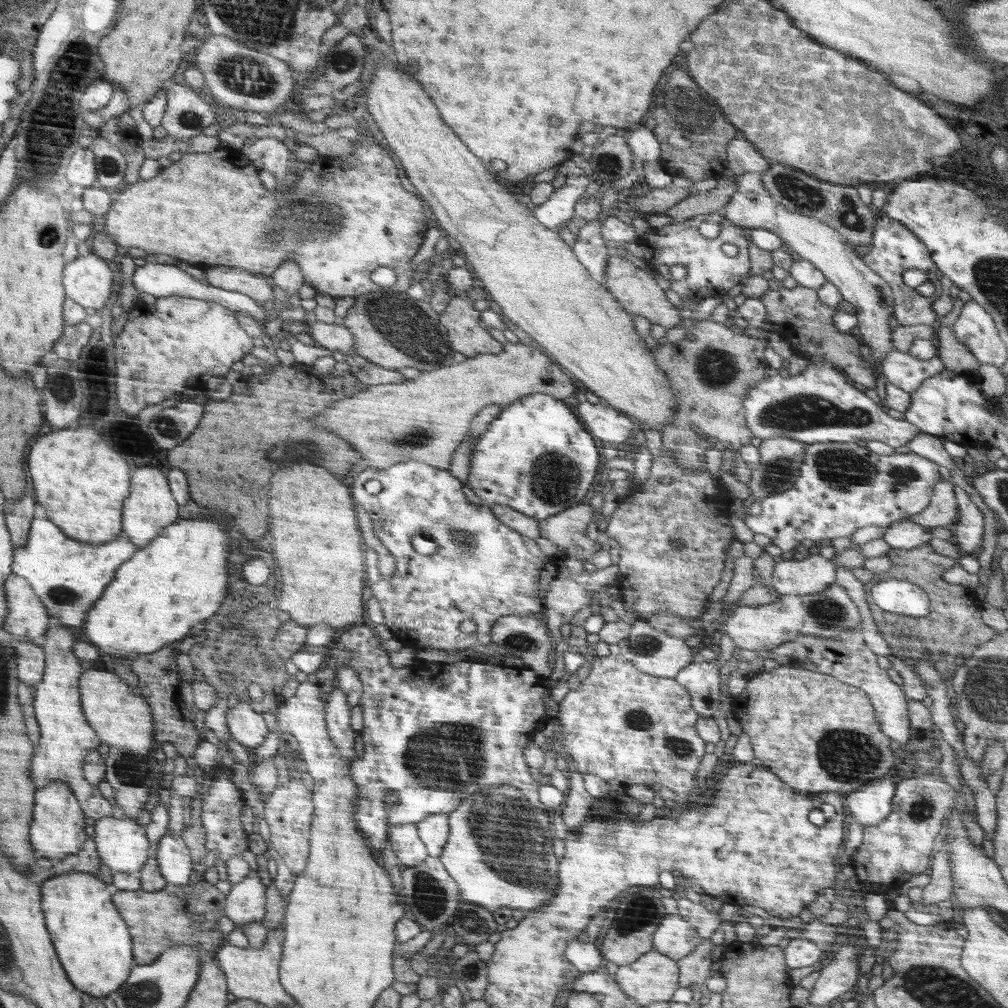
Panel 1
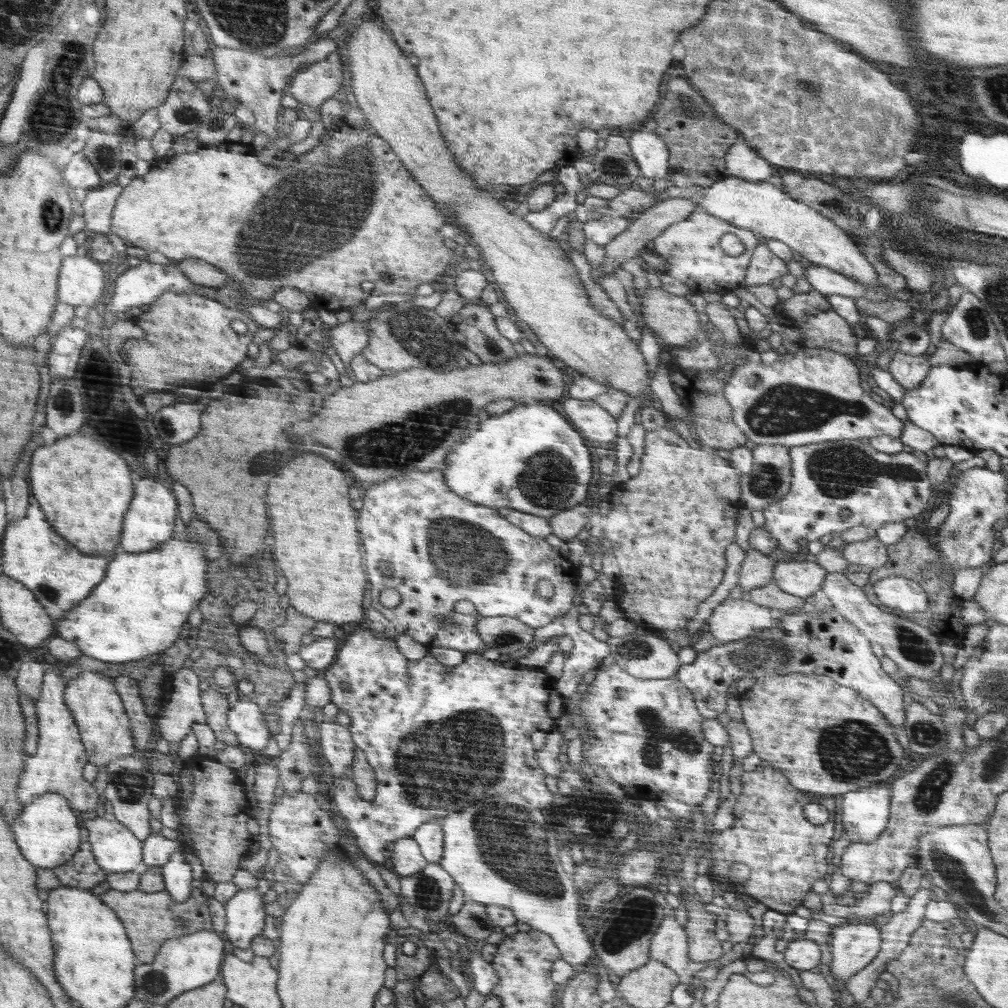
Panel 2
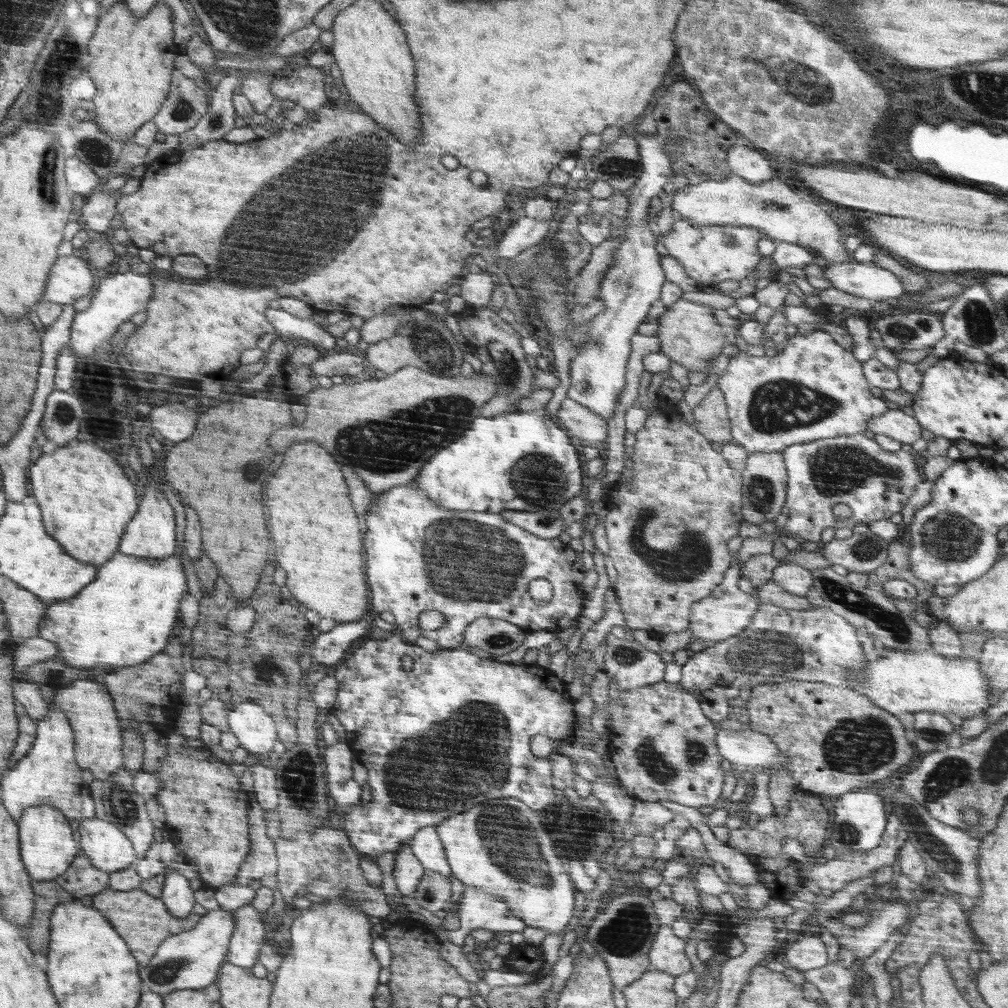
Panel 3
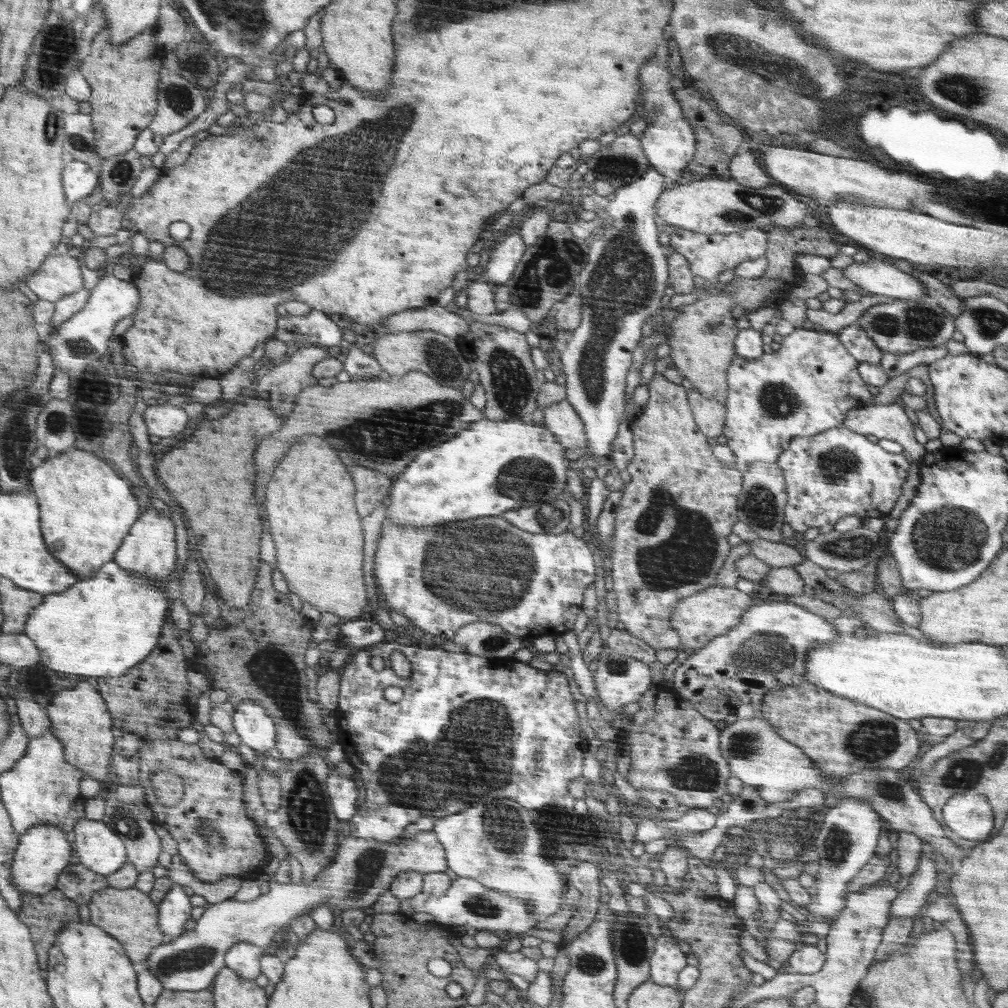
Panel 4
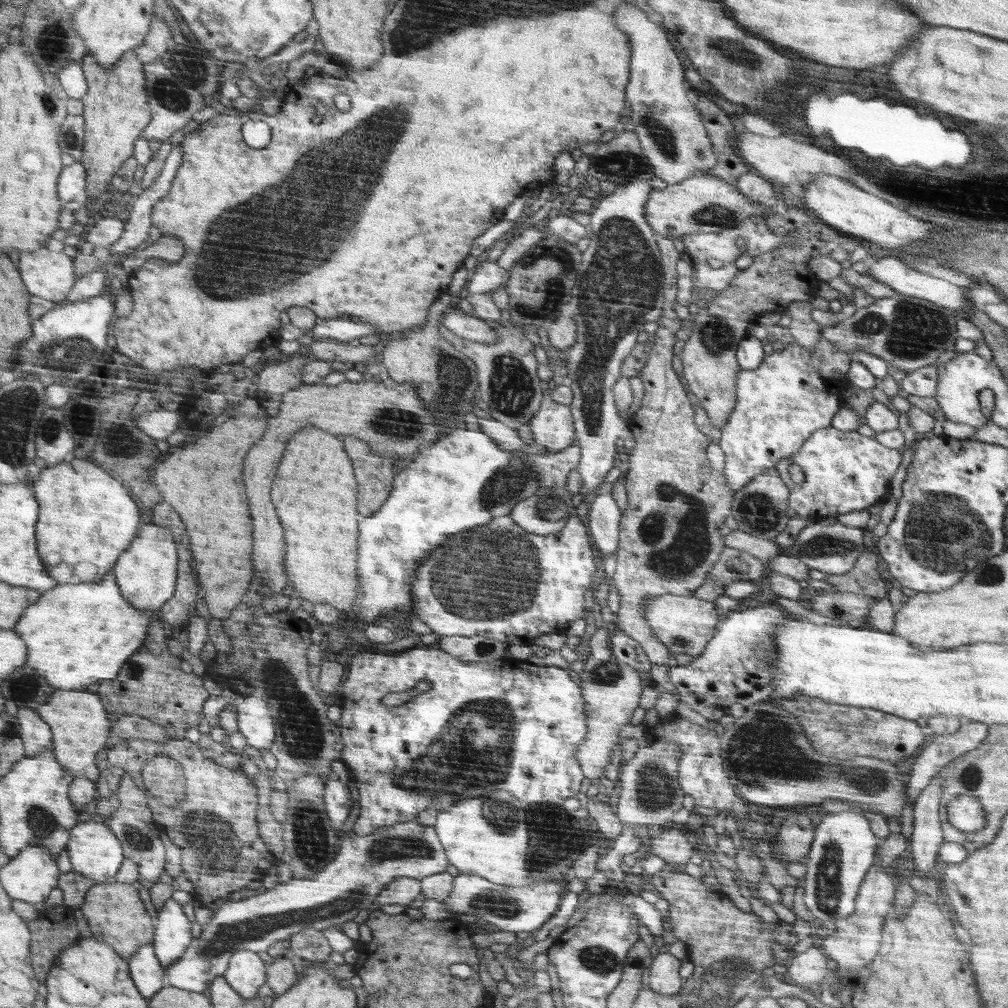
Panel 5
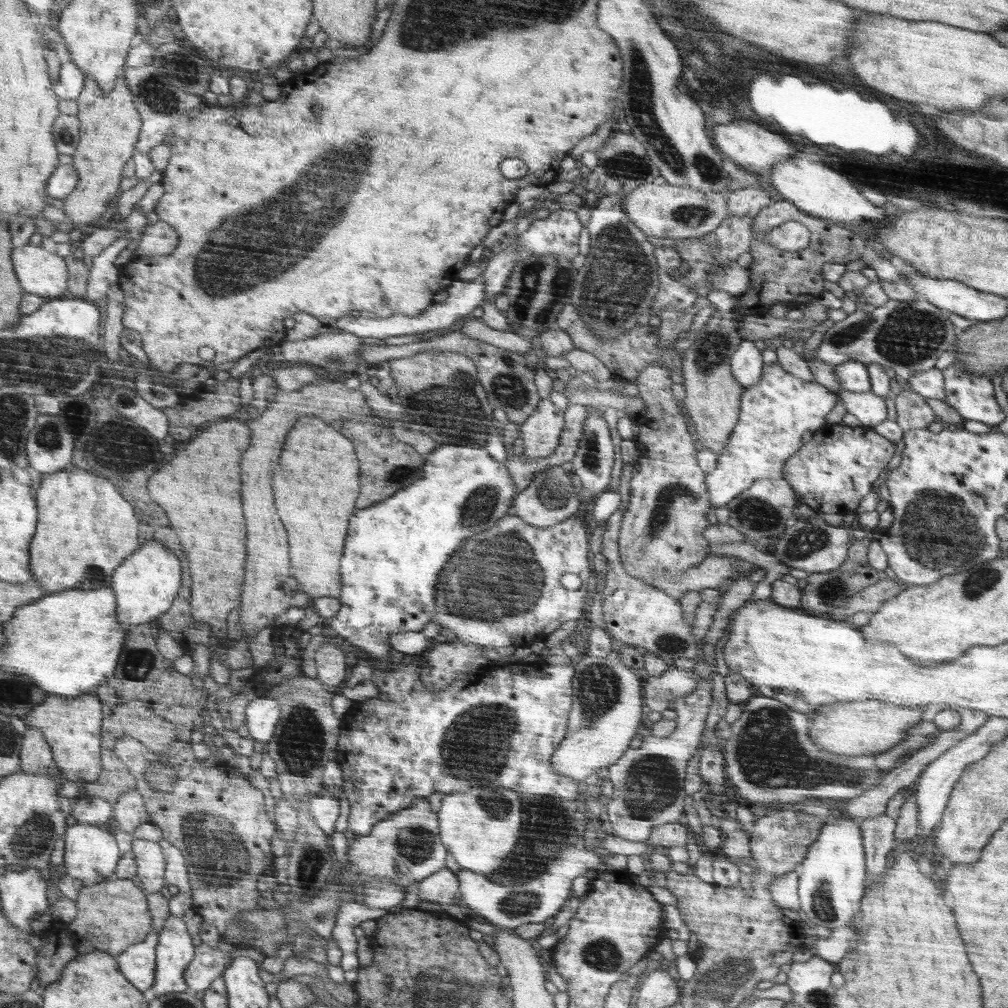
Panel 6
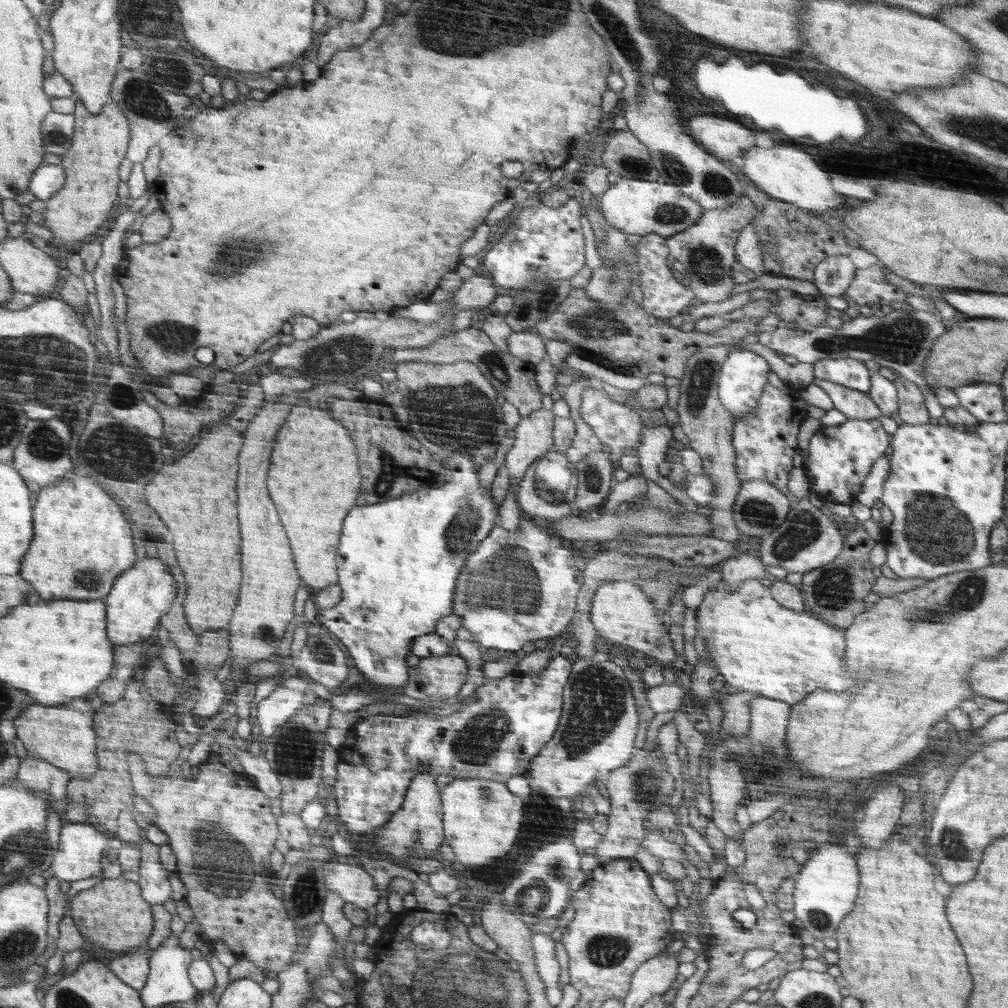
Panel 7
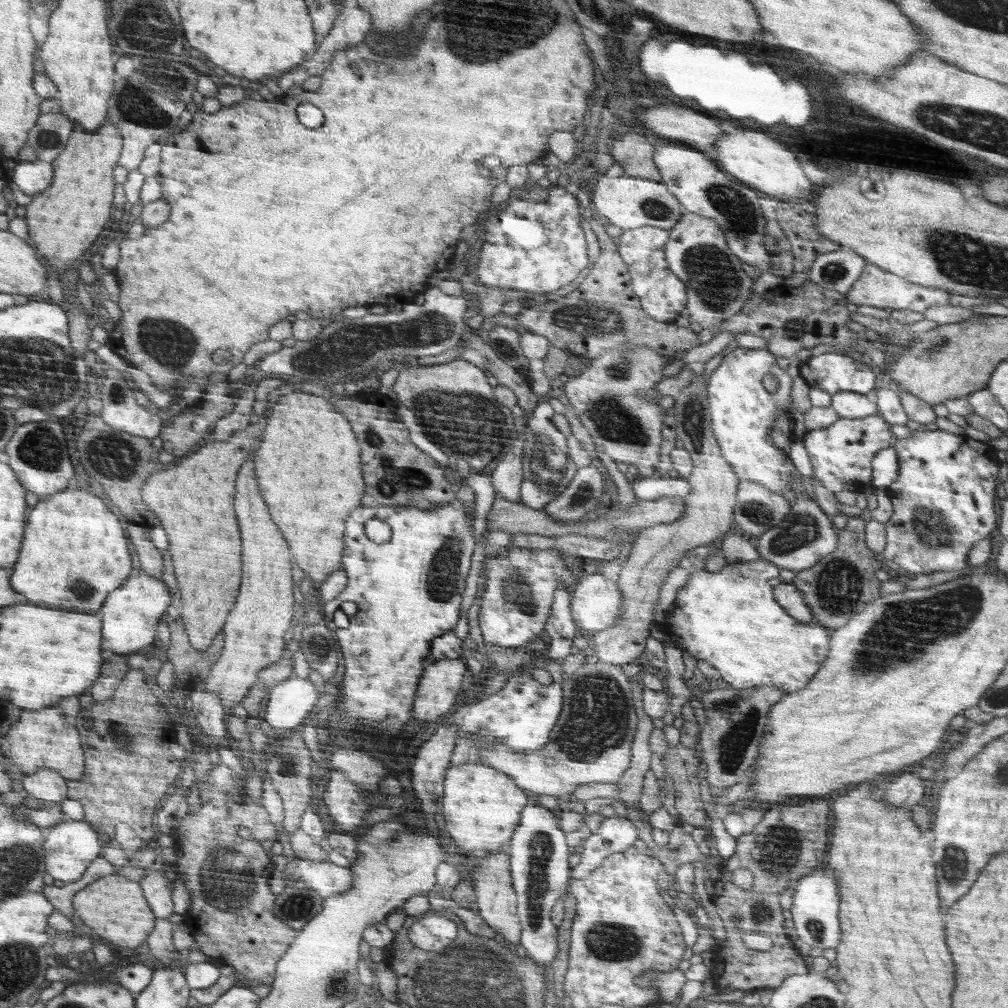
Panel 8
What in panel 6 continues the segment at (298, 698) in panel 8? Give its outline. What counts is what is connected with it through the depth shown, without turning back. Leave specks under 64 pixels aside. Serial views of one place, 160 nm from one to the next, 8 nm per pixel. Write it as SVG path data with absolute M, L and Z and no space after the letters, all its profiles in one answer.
M260 696L252 700L246 708L245 725L248 727L250 738L266 745L274 735L274 724L279 724L283 708L274 699Z

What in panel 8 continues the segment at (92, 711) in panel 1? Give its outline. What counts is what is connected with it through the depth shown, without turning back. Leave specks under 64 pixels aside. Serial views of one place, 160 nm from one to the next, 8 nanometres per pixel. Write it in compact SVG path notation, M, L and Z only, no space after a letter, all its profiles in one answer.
M58 706L43 710L26 709L18 724L12 726L8 738L10 748L7 770L20 771L24 775L36 774L40 770L52 769L60 772L69 780L84 778L84 748L83 734L80 734L77 719L62 716Z

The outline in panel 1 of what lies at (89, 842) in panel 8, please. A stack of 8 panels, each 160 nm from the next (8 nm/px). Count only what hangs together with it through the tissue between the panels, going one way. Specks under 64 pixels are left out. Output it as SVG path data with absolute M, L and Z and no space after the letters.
M112 815L94 822L95 834L93 840L101 862L111 868L112 873L134 873L143 868L148 861L148 850L151 844L147 839L145 827L130 818L120 819Z

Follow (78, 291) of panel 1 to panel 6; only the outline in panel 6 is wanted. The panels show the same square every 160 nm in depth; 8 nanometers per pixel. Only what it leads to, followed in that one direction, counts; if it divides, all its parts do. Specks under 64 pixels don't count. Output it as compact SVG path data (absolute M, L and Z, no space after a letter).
M34 244L14 248L19 280L24 290L48 300L70 295L70 266L67 257L52 254L50 250Z

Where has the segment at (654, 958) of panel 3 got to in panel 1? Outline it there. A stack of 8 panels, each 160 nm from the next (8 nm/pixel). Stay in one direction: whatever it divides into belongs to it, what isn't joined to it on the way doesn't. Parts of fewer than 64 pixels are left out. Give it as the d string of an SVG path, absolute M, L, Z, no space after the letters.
M666 915L653 934L653 950L680 960L694 952L703 941L696 929L680 915Z

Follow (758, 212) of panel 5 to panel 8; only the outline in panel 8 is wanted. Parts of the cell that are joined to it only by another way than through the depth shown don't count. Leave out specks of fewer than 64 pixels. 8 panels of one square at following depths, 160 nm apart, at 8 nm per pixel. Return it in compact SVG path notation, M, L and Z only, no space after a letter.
M626 174L620 177L600 176L595 191L587 198L587 201L594 202L596 215L605 217L608 225L620 227L624 231L650 226L669 232L685 213L681 202L664 183Z

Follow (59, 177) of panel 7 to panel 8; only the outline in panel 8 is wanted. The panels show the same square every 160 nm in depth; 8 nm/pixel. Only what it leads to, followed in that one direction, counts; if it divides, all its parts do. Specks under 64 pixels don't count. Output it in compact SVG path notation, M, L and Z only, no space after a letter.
M42 159L24 161L14 170L14 181L26 194L42 194L55 181L54 163Z

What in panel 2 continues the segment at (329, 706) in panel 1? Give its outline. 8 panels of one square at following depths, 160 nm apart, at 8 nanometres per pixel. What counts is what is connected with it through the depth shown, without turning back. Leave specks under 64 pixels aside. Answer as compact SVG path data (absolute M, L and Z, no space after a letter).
M320 718L320 740L322 754L326 758L327 769L332 772L332 778L340 780L351 771L355 746L347 727L341 726L336 720Z

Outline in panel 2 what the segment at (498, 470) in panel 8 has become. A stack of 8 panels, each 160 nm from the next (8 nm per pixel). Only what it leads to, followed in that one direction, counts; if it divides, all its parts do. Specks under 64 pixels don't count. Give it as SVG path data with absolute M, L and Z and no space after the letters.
M568 397L564 400L562 408L575 424L576 430L584 433L590 442L608 444L619 438L617 419L593 400L578 400Z

